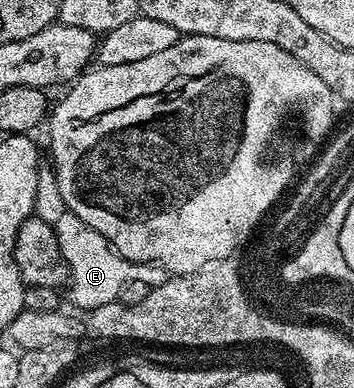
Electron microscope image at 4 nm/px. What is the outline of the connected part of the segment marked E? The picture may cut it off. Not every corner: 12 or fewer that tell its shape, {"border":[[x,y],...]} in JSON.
{"border":[[66,213],[54,225],[82,312],[117,302],[137,277],[96,228]]}

